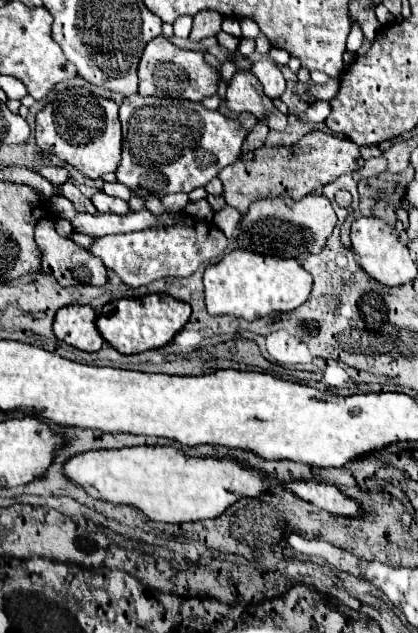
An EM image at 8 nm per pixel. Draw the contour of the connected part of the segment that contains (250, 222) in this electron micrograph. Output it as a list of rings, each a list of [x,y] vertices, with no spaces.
[[[307,194],[303,200],[291,200],[287,196],[279,196],[279,198],[265,198],[265,200],[257,200],[249,206],[247,214],[241,218],[241,232],[235,238],[237,246],[249,252],[257,252],[257,254],[265,254],[265,256],[277,256],[277,258],[305,258],[307,254],[317,254],[321,252],[321,248],[325,246],[327,236],[333,232],[337,222],[337,216],[333,212],[331,202],[325,196],[319,194]]]

